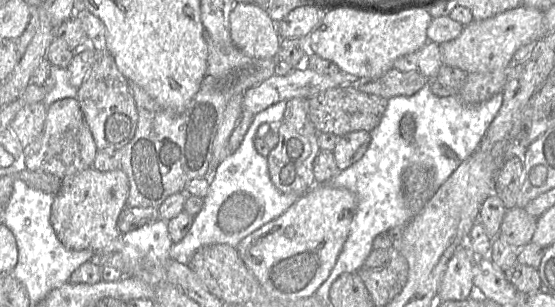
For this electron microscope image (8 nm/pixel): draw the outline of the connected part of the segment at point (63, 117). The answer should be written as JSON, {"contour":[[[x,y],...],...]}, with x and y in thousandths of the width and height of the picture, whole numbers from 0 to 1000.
{"contour":[[[115,319],[88,342],[77,433],[43,482],[49,554],[88,564],[114,586],[157,547],[146,511],[142,469],[142,433],[150,401],[151,371],[141,322]]]}

